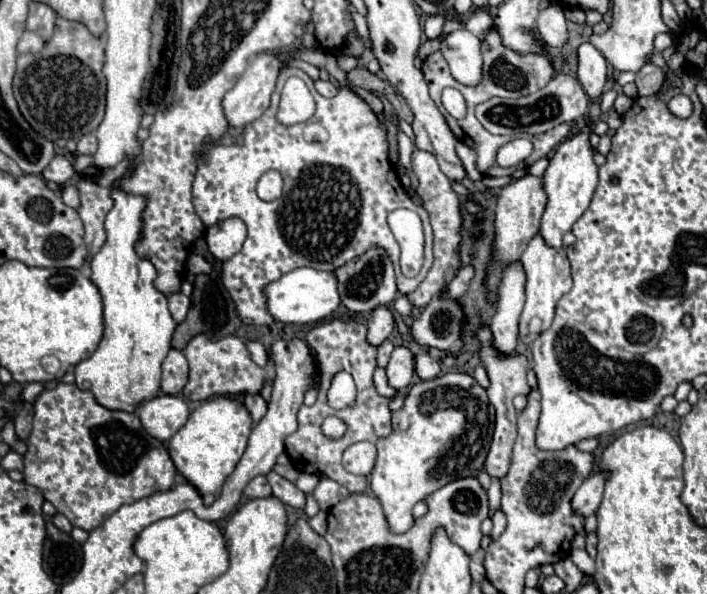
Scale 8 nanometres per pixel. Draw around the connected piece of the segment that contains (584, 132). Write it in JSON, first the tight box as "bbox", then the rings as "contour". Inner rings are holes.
{"bbox":[540,126,598,248],"contour":[[[590,126],[578,130],[570,140],[564,140],[556,148],[542,176],[542,186],[548,196],[548,202],[546,202],[546,210],[542,216],[540,234],[544,242],[552,248],[562,248],[564,232],[570,232],[572,224],[584,214],[596,190],[596,184],[598,184],[598,166],[594,164],[594,148],[590,146],[588,136],[590,136]]]}

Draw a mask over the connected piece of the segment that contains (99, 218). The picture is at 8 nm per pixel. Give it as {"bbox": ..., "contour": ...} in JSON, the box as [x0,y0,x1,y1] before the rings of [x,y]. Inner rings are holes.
{"bbox":[76,180,110,256],"contour":[[[80,180],[76,184],[78,192],[80,192],[80,208],[78,214],[84,222],[86,228],[86,236],[84,242],[88,246],[88,256],[94,256],[94,252],[98,252],[98,248],[104,244],[106,234],[104,234],[104,218],[106,212],[110,210],[110,188],[100,188],[96,182],[92,180]]]}

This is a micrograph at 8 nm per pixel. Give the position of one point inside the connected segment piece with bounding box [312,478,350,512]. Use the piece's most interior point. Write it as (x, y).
(327, 493)

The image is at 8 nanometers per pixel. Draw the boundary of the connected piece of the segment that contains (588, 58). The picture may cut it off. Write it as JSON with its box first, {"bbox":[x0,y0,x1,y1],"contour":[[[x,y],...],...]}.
{"bbox":[578,42,606,100],"contour":[[[588,42],[578,48],[578,80],[592,100],[604,92],[606,58]]]}

